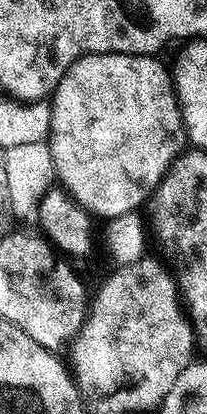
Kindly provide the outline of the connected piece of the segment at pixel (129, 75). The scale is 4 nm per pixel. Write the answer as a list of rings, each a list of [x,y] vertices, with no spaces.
[[[85,54],[83,58],[78,58],[72,65],[68,67],[66,71],[63,72],[62,78],[58,82],[57,86],[53,87],[52,94],[54,94],[54,99],[49,99],[48,105],[50,107],[50,132],[48,135],[48,158],[52,163],[53,173],[56,175],[56,178],[59,178],[61,189],[65,190],[71,198],[74,199],[78,205],[83,206],[86,209],[87,213],[92,216],[97,216],[106,218],[105,220],[122,220],[125,219],[125,214],[130,214],[133,212],[137,206],[142,205],[142,207],[147,203],[150,195],[153,194],[154,190],[158,185],[161,184],[162,178],[166,175],[166,171],[169,170],[171,164],[174,162],[174,159],[178,157],[180,153],[180,147],[178,147],[178,133],[181,135],[183,133],[184,127],[182,124],[182,119],[180,117],[180,107],[172,93],[172,78],[168,73],[167,67],[166,70],[164,67],[158,63],[159,59],[157,57],[148,55],[148,54]]]

